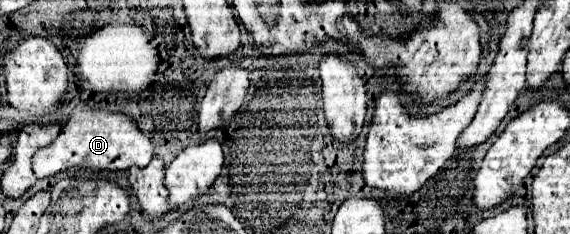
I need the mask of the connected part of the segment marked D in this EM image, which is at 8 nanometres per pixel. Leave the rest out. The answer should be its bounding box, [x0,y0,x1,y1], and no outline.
[33,100,153,178]

